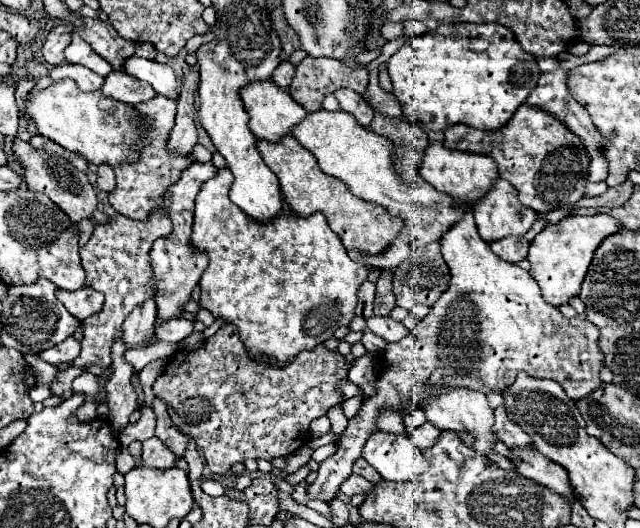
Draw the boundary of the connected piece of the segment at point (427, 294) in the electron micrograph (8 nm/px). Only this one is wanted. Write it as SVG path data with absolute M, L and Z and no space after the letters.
M430 243L426 247L414 247L410 257L404 259L396 269L394 269L394 295L396 295L396 305L412 311L416 303L424 305L434 305L440 293L446 291L450 281L448 265L442 259L440 253L440 243Z

